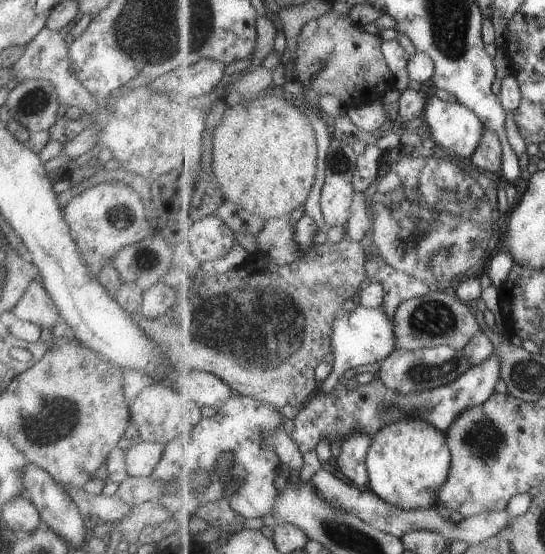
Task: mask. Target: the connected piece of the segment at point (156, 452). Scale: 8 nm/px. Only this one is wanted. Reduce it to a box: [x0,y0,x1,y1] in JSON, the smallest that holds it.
[126,439,165,478]

